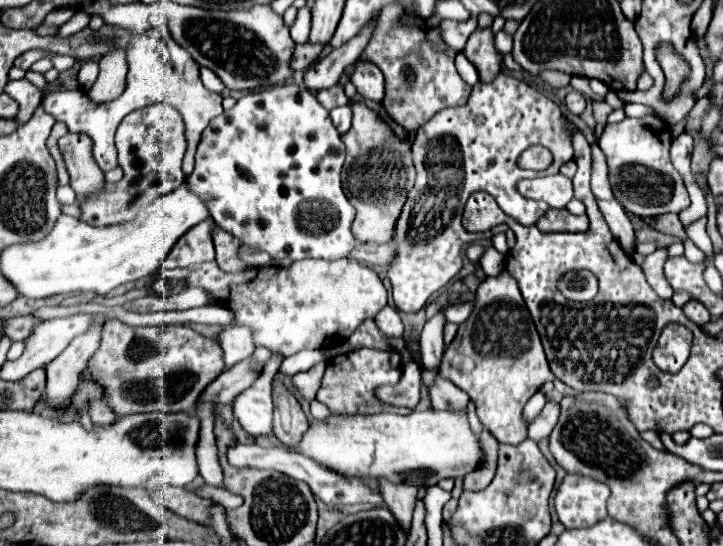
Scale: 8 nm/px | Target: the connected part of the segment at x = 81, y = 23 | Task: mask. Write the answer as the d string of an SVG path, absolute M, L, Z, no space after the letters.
M76 12L76 14L66 22L66 24L62 24L62 26L58 28L56 36L60 36L60 38L72 36L72 34L80 32L82 28L86 28L86 26L88 26L88 22L90 22L90 16L88 16L86 12Z

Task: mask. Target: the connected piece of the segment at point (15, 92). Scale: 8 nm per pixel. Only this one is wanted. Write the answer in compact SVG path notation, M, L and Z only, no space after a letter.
M22 78L22 80L10 80L10 82L6 84L4 92L6 92L8 96L12 96L12 98L20 104L20 112L18 112L18 116L16 116L16 120L18 120L20 124L24 124L24 122L30 120L34 108L40 104L40 98L42 98L40 92L36 90L36 86L32 86L26 78Z

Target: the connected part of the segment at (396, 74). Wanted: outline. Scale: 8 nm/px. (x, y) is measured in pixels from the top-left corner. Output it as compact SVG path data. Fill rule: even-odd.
M398 2L388 4L380 12L380 20L372 34L372 40L358 61L380 66L386 78L386 94L382 100L386 114L406 132L414 132L424 126L438 110L448 106L462 106L468 100L472 88L458 76L454 66L454 58L458 52L444 46L440 28L420 30L404 26L404 22L400 22L402 14L404 6L400 6ZM430 40L436 40L436 44L426 44Z

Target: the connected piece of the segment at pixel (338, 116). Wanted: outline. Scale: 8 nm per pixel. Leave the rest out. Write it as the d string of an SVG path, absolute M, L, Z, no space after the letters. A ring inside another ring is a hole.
M350 106L334 108L334 110L330 110L330 118L332 118L336 130L338 130L340 134L344 134L344 132L350 130L350 124L352 124L352 108L350 108Z

